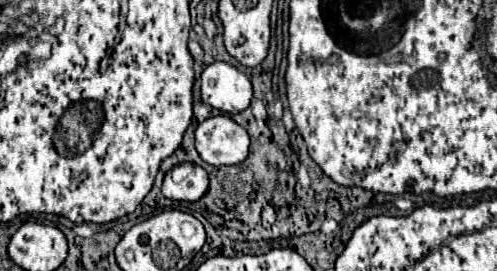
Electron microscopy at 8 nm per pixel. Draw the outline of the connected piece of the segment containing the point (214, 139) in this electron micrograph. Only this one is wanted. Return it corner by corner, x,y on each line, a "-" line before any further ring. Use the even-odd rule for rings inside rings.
212,116
196,128
196,150
212,166
242,164
248,156
250,136
230,116

